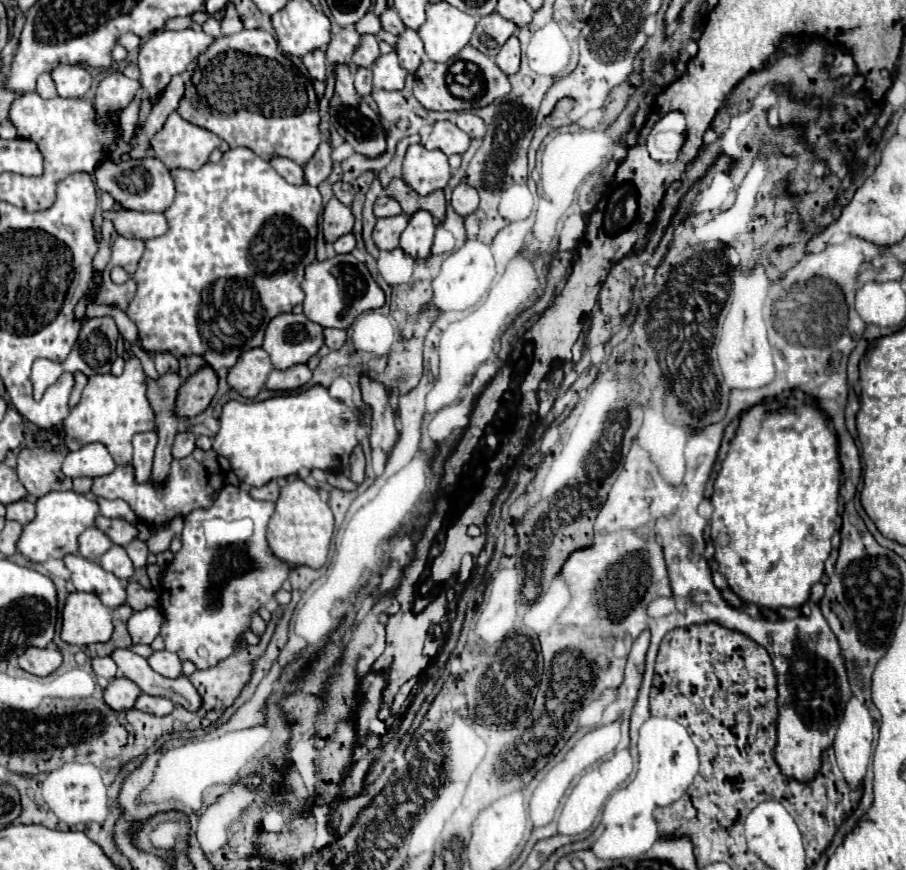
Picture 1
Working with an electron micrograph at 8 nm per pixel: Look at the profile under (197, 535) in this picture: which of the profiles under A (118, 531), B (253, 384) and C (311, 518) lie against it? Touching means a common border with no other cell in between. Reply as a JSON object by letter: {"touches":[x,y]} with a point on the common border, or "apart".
{"A":"apart","B":"apart","C":{"touches":[269,543]}}

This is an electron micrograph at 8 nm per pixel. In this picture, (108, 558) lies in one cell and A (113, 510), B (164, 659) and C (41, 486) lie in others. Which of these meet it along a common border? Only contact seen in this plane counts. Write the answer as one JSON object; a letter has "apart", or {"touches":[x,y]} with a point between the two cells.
{"A":"apart","B":"apart","C":"apart"}

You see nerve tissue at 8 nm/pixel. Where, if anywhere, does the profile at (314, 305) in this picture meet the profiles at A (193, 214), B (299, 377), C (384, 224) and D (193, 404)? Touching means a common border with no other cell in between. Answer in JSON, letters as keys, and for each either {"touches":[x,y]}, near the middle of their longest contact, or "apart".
{"A":{"touches":[302,280]},"B":"apart","C":"apart","D":"apart"}

